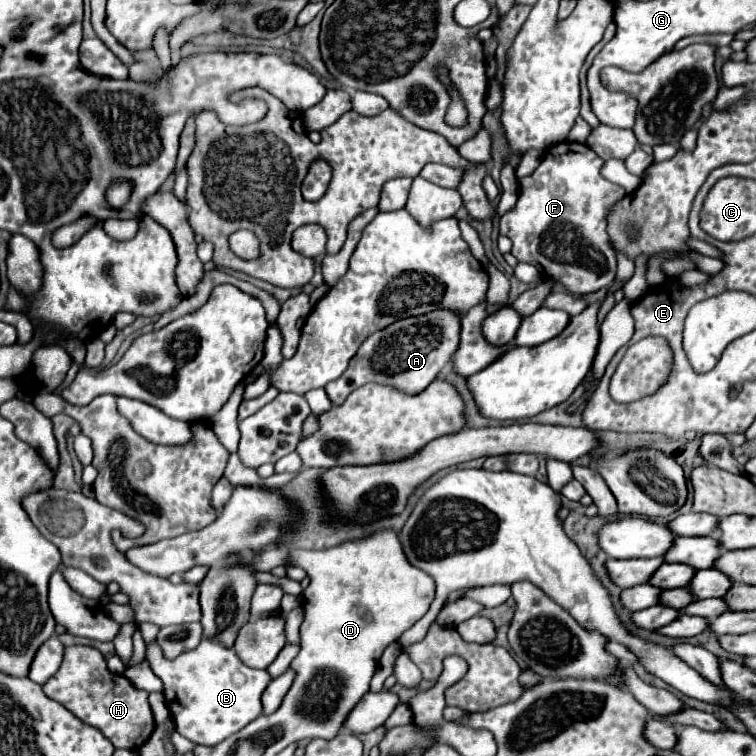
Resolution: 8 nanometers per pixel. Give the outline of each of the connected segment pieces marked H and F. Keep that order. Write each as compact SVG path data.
M66 647L58 673L44 685L44 693L62 703L72 715L90 727L96 727L118 749L140 749L154 731L154 715L148 705L148 693L136 689L124 675L110 673L102 653L94 647Z
M560 143L544 153L542 163L528 177L520 179L516 205L500 217L500 235L512 241L512 255L518 261L540 265L548 277L562 283L570 293L586 295L608 287L616 277L616 251L606 233L606 209L624 197L624 189L602 177L604 159L600 159L588 145Z

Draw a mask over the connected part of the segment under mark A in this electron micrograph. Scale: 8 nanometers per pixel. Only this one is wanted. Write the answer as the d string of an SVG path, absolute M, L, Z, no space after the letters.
M438 309L422 317L398 319L386 329L372 333L362 343L356 357L350 361L350 369L340 379L330 381L324 387L332 405L342 405L354 389L372 381L382 385L396 385L406 393L426 389L436 379L440 369L456 353L460 341L458 329L460 329L458 313L454 313L452 309Z

